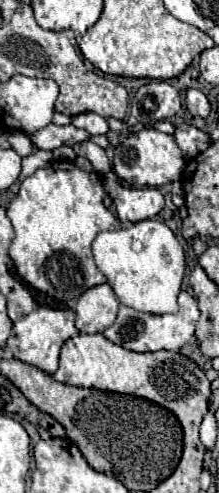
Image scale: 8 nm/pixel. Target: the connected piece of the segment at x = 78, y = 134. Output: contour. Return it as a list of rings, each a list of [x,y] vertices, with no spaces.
[[[49,123],[47,127],[43,127],[43,129],[35,131],[35,133],[29,133],[29,139],[37,149],[53,151],[53,149],[57,149],[61,145],[75,145],[75,143],[87,141],[89,133],[83,131],[83,129],[77,129],[73,125],[57,127],[57,125]]]

